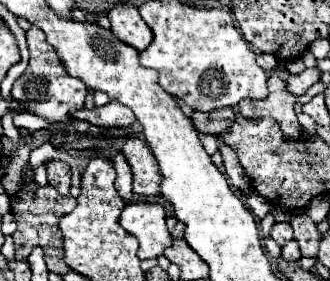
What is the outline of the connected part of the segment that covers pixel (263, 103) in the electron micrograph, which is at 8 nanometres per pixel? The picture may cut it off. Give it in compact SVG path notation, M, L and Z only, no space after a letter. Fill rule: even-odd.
M278 75L268 77L268 91L270 95L266 99L254 101L244 99L238 103L238 111L244 117L272 117L282 133L284 141L296 141L302 135L302 125L296 119L294 103L296 97L286 91L286 83Z

